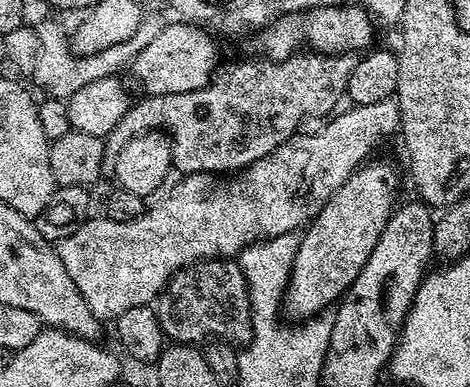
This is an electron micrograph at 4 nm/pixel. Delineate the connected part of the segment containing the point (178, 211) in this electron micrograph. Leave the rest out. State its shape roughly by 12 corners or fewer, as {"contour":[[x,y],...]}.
{"contour":[[352,105],[227,178],[184,175],[60,259],[100,319],[311,223],[383,139]]}

